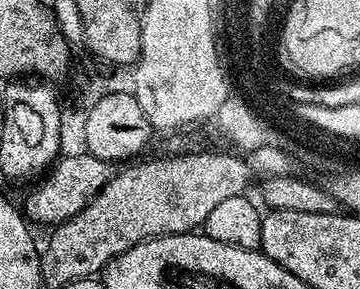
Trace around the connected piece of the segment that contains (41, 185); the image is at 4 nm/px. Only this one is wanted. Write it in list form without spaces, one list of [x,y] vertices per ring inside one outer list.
[[[91,154],[78,157],[61,155],[56,163],[31,185],[28,197],[22,203],[22,212],[33,225],[55,226],[74,218],[110,182],[114,175],[111,163]]]

